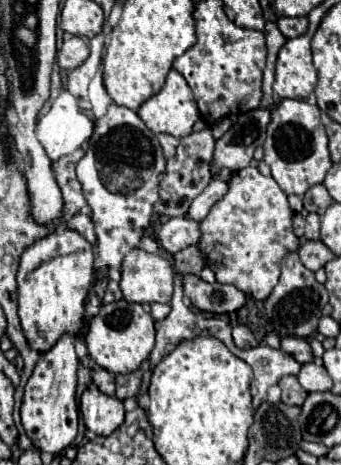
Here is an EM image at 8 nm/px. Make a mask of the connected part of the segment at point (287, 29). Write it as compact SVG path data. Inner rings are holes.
M303 16L303 18L279 18L277 26L285 38L295 38L295 36L301 36L307 32L309 20L307 20L307 16Z

